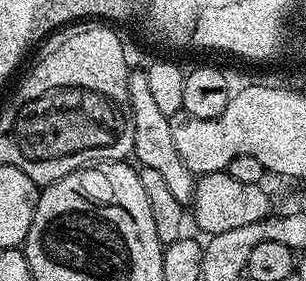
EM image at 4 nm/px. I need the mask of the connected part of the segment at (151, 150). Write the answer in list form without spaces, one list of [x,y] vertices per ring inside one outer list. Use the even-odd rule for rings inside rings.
[[[133,69],[128,76],[130,88],[130,104],[132,105],[132,127],[134,128],[134,148],[132,154],[135,161],[143,168],[154,168],[154,172],[162,175],[174,197],[185,204],[191,203],[192,193],[196,191],[197,175],[190,173],[182,156],[178,156],[178,148],[174,148],[174,136],[170,132],[172,123],[169,115],[163,114],[150,93],[150,84],[146,81],[144,70]]]

